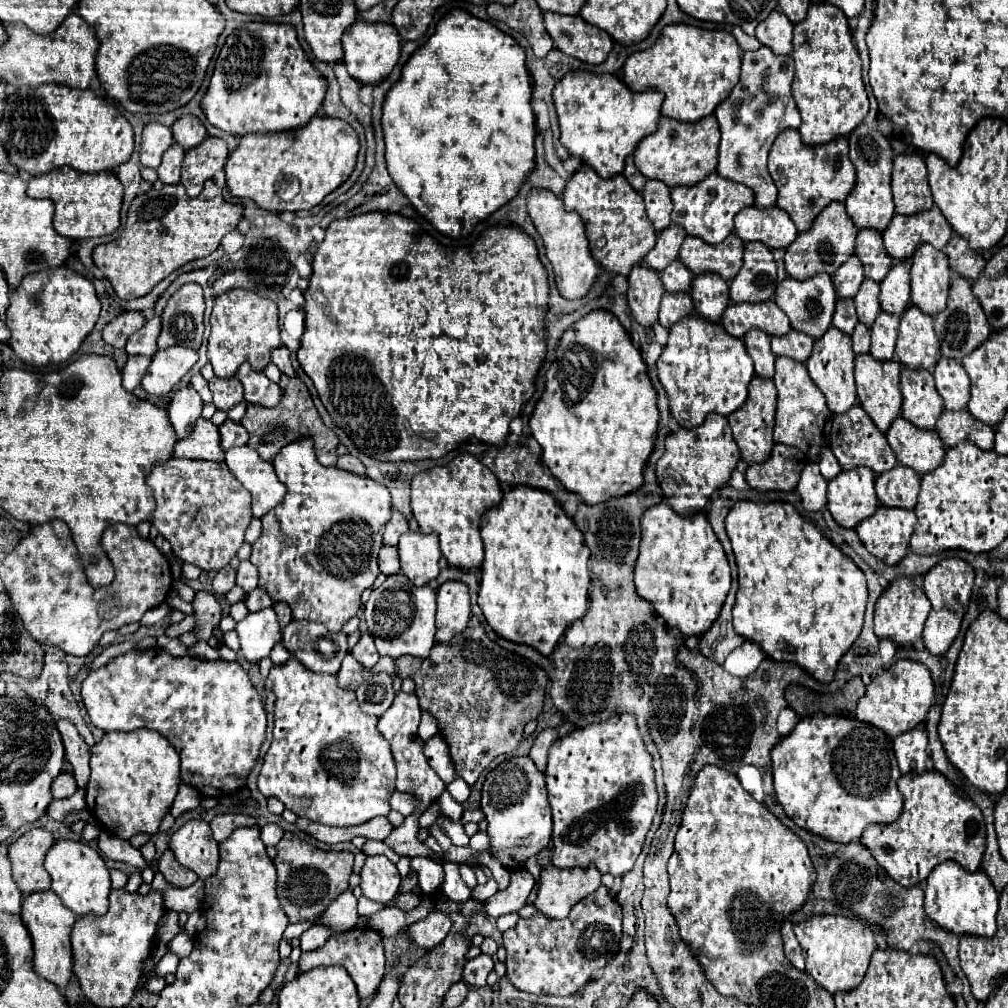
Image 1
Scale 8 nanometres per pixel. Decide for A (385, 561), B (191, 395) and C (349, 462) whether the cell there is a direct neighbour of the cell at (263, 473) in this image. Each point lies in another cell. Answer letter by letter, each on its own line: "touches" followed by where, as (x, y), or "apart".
A: apart
B: apart
C: apart

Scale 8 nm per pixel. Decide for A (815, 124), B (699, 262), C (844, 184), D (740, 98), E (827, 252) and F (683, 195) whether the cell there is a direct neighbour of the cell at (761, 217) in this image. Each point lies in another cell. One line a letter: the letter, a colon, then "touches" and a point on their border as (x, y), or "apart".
A: apart
B: touches (738, 237)
C: touches (788, 216)
D: touches (764, 208)
E: touches (792, 241)
F: touches (736, 215)

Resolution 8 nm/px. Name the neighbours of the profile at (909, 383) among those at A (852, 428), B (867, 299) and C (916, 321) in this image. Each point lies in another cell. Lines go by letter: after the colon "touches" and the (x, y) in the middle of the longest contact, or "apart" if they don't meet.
A: apart
B: apart
C: touches (915, 369)

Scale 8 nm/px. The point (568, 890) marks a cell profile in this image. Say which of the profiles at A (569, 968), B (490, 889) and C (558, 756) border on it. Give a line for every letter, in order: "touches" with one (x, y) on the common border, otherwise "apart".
A: touches (570, 909)
B: apart
C: touches (579, 867)

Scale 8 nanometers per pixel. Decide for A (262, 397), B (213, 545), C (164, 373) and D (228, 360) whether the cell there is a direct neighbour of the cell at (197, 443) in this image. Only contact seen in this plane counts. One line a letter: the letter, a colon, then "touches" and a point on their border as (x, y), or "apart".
A: apart
B: touches (198, 459)
C: apart
D: apart

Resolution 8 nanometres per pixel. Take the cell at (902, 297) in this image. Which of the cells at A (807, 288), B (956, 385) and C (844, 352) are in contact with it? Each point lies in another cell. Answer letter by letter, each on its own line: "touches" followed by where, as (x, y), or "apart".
A: apart
B: apart
C: apart

